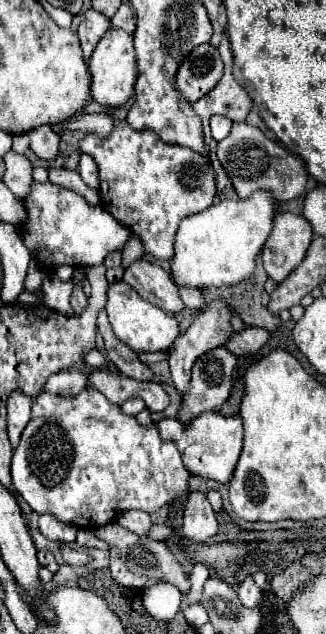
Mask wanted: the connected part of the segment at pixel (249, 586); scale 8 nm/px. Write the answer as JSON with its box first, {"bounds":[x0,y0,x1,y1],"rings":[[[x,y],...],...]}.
{"bounds":[236,575,262,607],"rings":[[[250,575],[238,585],[236,593],[238,593],[242,605],[246,605],[246,607],[256,607],[260,603],[260,599],[262,599],[260,589],[256,587],[256,583],[254,583],[254,579]]]}

